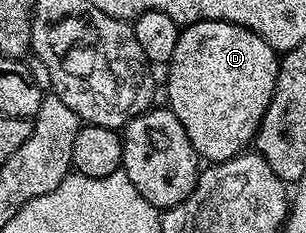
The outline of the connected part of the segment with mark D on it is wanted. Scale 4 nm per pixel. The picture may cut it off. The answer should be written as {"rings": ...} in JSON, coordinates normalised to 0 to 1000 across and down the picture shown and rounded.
{"rings":[[[654,90],[592,124],[585,185],[572,185],[572,236],[546,266],[552,296],[552,433],[546,459],[598,528],[611,597],[624,597],[647,678],[706,700],[752,691],[804,652],[830,618],[840,554],[886,442],[899,391],[912,232],[833,133],[739,90]]]}

